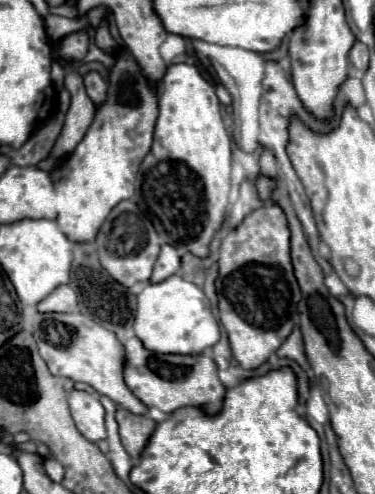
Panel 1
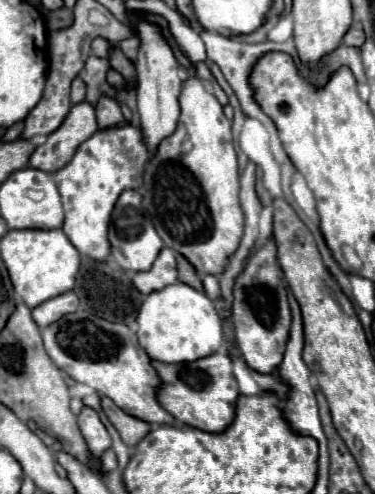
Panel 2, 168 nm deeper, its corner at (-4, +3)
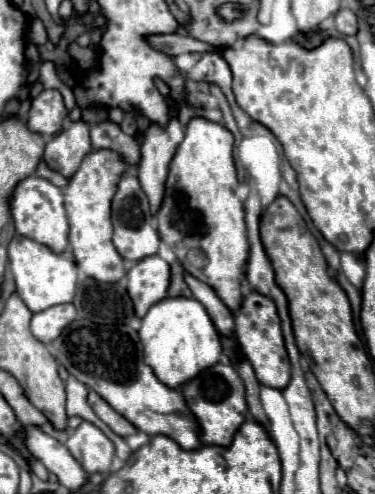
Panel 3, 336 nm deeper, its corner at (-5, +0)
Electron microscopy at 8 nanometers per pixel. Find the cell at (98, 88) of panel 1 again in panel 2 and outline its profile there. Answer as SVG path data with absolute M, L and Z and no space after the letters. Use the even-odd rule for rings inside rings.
M105 93L99 97L95 109L97 109L97 125L99 125L99 129L123 125L123 121L125 121L119 103L113 97L107 97Z

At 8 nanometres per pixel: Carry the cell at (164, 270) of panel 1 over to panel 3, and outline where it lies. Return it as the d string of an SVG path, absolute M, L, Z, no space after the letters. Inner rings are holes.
M146 256L128 272L128 292L134 300L134 314L142 318L150 304L166 298L170 284L170 266L160 256Z

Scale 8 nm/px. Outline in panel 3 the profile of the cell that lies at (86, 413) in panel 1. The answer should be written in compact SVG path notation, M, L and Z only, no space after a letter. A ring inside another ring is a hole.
M82 422L76 430L72 430L66 440L66 448L82 464L86 474L110 472L114 458L114 444L94 424Z

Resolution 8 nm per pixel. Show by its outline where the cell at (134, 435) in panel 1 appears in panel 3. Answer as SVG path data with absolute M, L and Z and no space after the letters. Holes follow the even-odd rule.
M94 390L88 392L88 404L90 404L92 410L96 412L96 416L98 416L102 422L106 422L118 436L124 438L124 436L136 432L136 428L134 428L124 416L120 416L114 408L110 408L110 406L106 404L106 400L102 400Z

